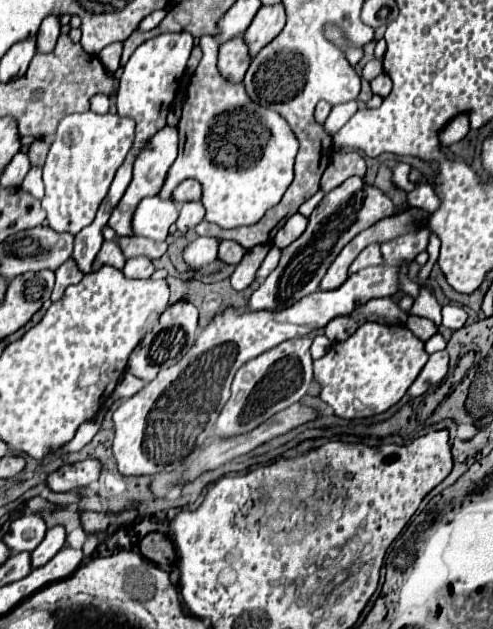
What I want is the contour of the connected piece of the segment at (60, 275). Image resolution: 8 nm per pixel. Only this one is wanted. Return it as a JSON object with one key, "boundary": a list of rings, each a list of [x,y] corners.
{"boundary":[[[66,261],[62,263],[58,269],[56,269],[56,285],[54,285],[54,291],[52,291],[52,301],[58,301],[66,287],[70,285],[76,285],[82,281],[82,273],[78,273],[78,267],[74,265],[74,261]]]}

